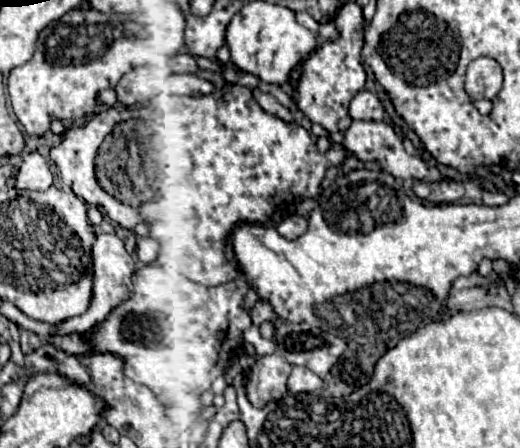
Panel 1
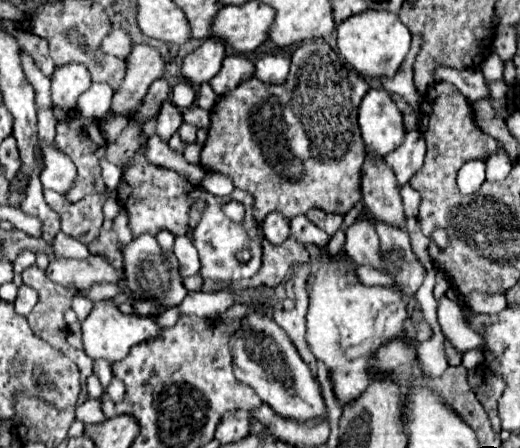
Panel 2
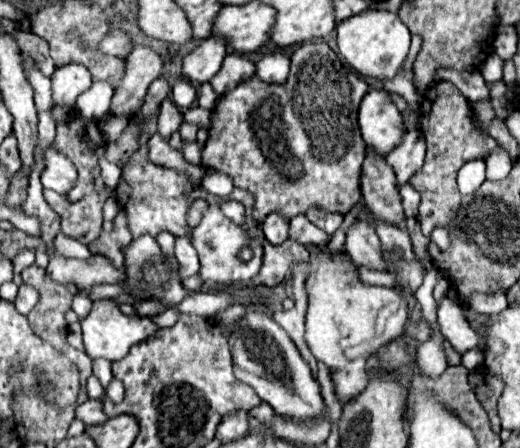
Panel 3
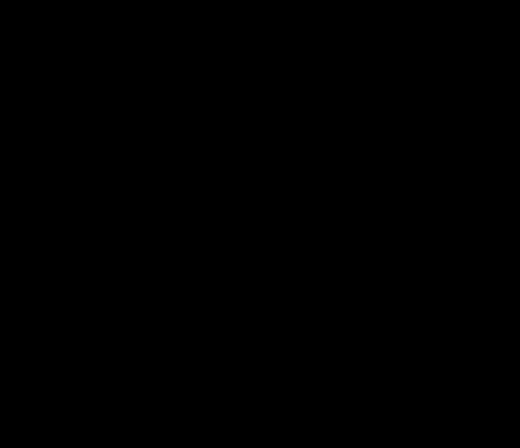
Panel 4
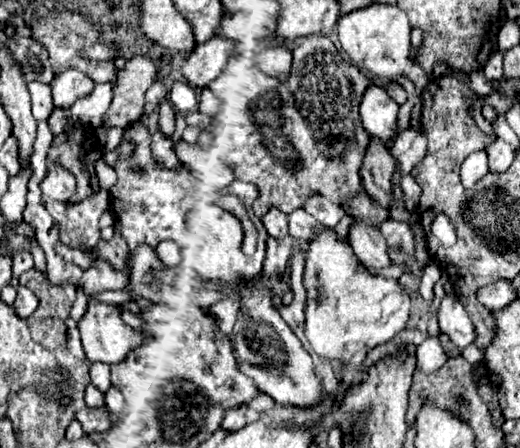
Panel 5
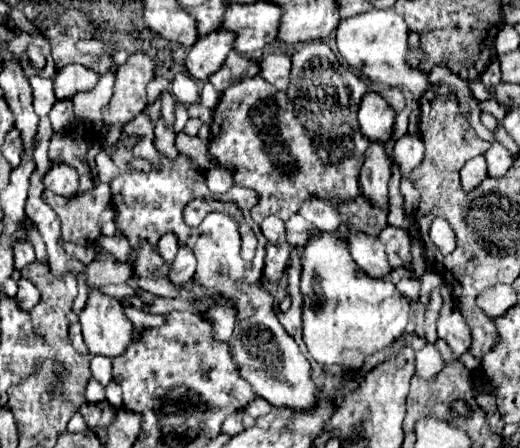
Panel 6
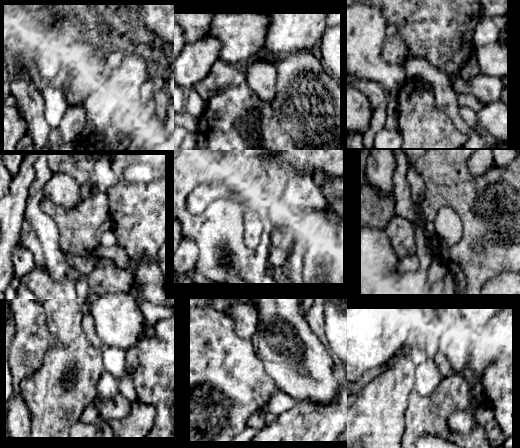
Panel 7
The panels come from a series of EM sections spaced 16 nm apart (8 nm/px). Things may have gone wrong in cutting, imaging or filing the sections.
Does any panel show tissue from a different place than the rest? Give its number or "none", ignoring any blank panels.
1

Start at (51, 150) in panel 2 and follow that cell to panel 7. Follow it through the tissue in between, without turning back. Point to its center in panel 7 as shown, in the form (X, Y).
(63, 190)

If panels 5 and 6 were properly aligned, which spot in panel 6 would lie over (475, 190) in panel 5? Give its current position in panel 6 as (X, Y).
(473, 196)

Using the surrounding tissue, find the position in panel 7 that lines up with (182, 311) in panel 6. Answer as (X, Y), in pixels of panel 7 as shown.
(205, 307)

